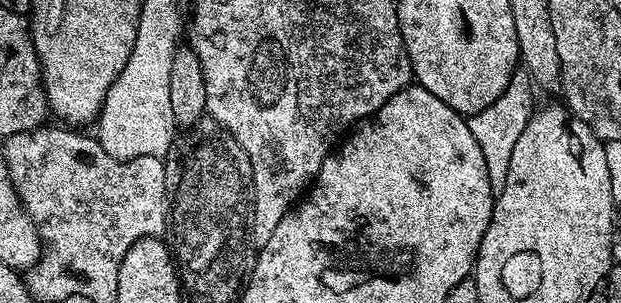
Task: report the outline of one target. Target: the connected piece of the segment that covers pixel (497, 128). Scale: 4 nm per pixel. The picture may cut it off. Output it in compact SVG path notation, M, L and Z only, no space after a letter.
M519 70L513 74L507 90L491 106L485 107L483 111L477 112L468 119L471 134L481 148L491 190L495 196L503 190L510 170L511 153L515 150L515 143L519 140L519 135L523 134L523 129L532 116L535 106L533 92L535 93L535 90L528 73Z

